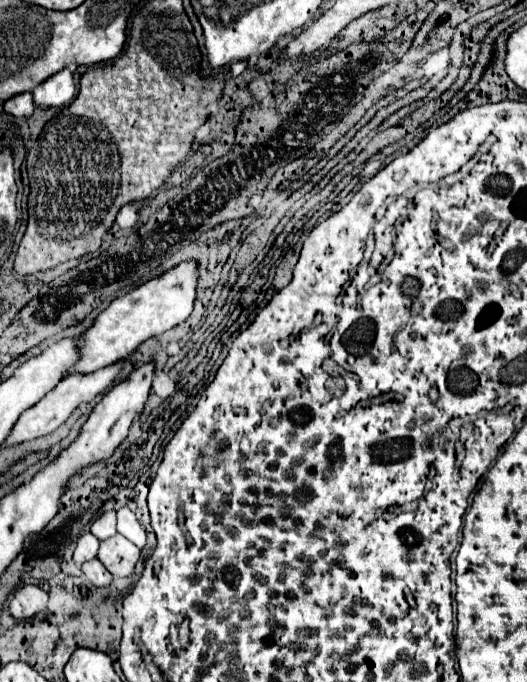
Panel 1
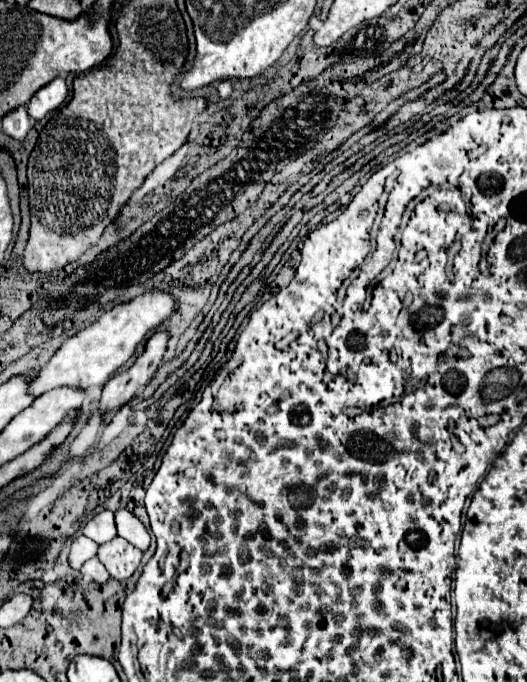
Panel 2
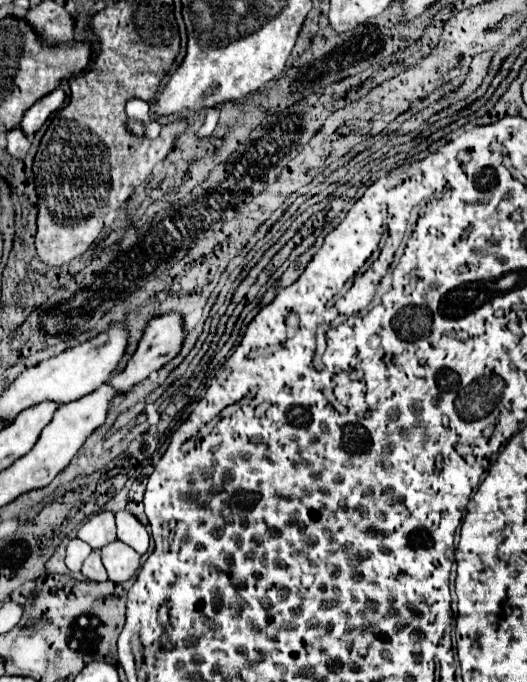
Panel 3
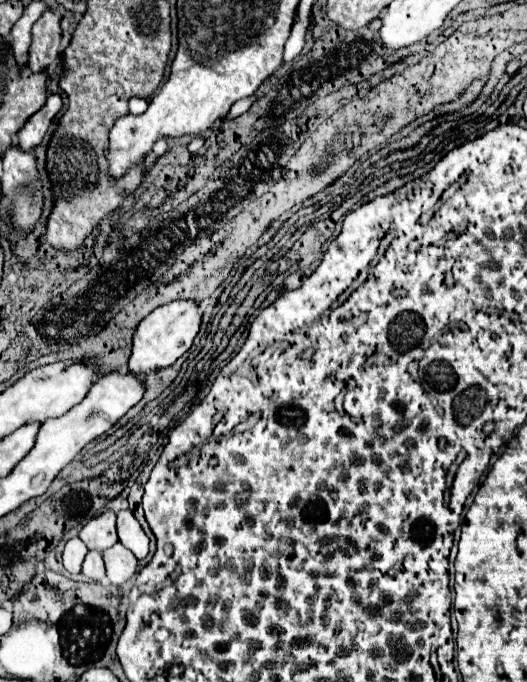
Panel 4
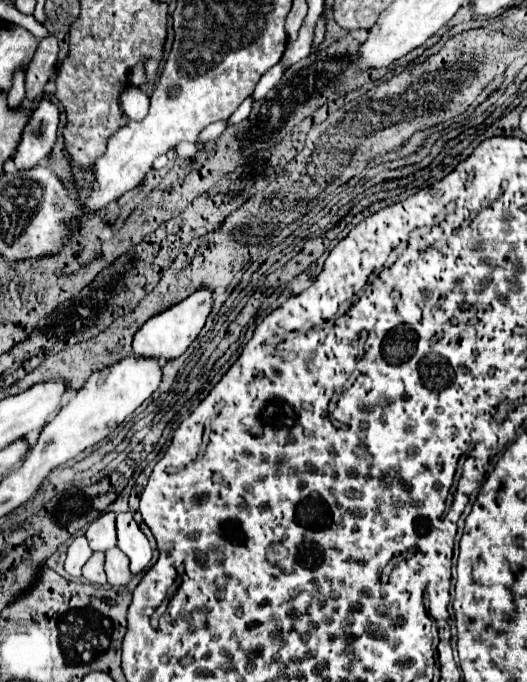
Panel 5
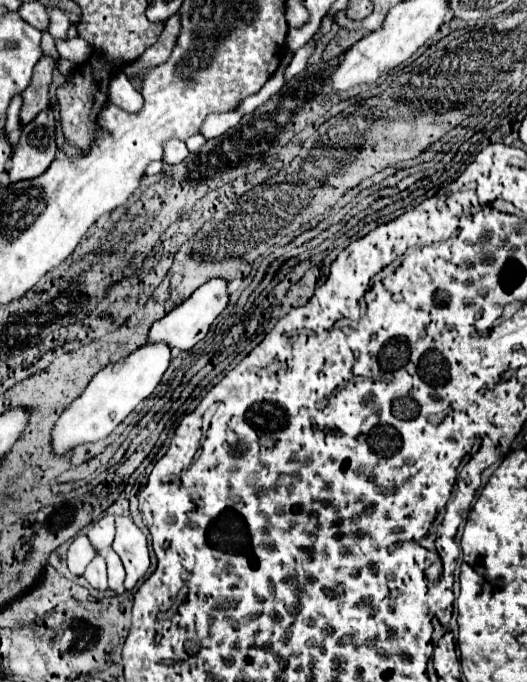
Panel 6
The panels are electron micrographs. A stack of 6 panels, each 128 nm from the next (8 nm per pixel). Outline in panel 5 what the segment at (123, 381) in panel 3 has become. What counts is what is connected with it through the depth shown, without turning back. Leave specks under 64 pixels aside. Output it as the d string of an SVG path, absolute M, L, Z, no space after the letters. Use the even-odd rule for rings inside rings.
M202 288L198 292L194 292L192 296L188 296L186 300L178 302L176 306L170 306L168 310L152 316L146 320L146 324L136 332L134 336L134 356L142 356L142 358L156 358L156 360L172 360L178 358L180 354L186 352L186 348L196 340L196 336L200 334L208 314L212 308L212 294L210 290Z

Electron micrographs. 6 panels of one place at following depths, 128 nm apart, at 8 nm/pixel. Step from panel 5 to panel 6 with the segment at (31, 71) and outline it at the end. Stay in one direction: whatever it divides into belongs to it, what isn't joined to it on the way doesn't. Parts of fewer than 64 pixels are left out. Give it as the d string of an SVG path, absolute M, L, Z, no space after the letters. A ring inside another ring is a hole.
M42 56L38 64L34 66L34 76L28 84L28 88L22 92L24 104L20 112L22 124L28 124L40 110L44 110L50 102L48 98L48 88L52 82L52 70L54 70L54 60L50 56Z

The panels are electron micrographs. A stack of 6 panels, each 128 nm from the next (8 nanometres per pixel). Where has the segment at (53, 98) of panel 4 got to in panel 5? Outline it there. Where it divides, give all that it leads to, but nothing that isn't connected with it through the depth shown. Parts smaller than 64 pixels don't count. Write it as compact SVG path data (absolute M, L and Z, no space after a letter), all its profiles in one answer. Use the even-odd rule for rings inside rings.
M42 100L32 112L28 126L22 132L22 140L14 154L14 164L18 170L34 168L50 156L56 142L56 130L60 122L60 112L52 100Z

